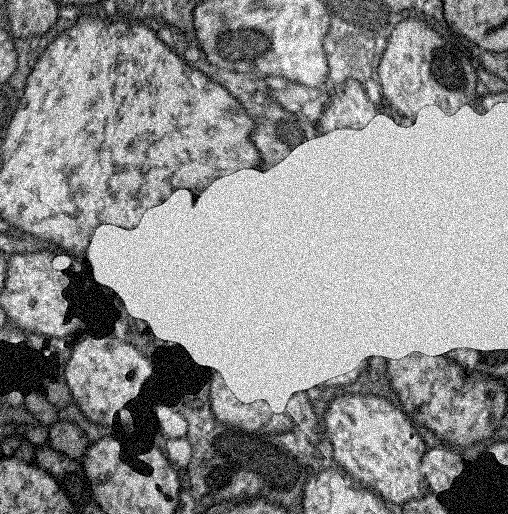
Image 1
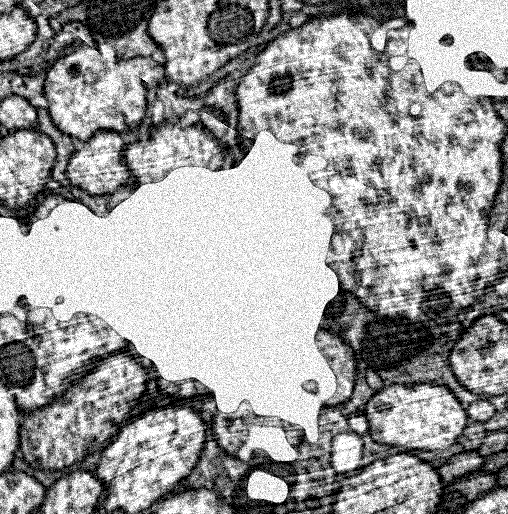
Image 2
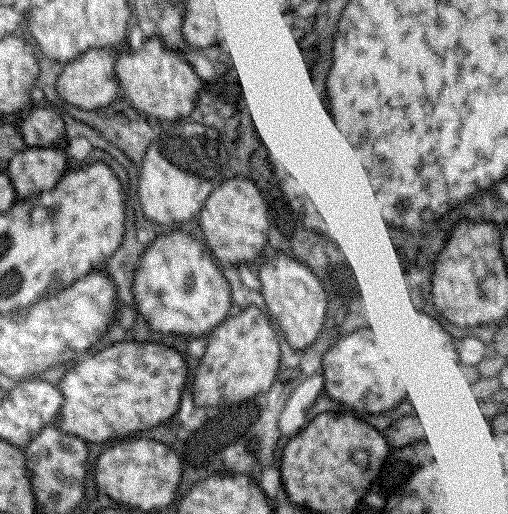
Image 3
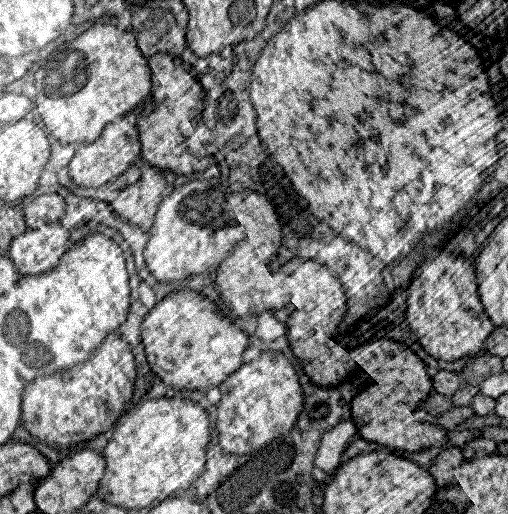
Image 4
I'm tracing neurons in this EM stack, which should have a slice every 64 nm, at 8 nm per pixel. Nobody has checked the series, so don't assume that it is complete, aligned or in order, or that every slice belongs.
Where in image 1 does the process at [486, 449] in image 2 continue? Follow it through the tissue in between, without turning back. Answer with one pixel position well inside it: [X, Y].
[44, 414]

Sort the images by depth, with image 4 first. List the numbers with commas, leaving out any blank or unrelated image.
4, 1, 3, 2

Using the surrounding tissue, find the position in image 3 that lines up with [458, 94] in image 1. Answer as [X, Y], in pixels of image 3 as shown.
[45, 9]

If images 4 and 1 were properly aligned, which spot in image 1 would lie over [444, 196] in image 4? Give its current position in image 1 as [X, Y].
[29, 210]

